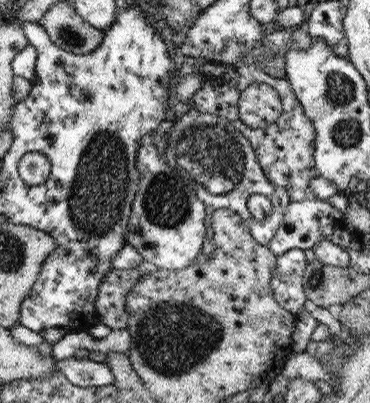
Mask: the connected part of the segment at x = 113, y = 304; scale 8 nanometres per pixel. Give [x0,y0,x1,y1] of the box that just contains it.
[95,269,143,329]

